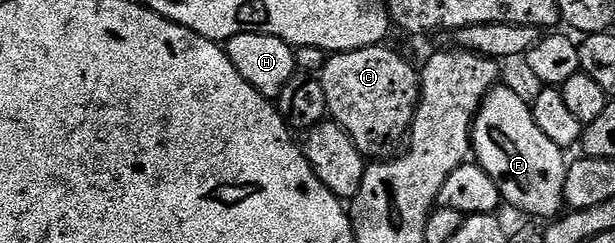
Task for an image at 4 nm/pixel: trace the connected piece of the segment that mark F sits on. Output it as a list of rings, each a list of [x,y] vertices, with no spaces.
[[[498,85],[489,92],[488,99],[485,100],[482,108],[477,113],[477,120],[473,122],[473,146],[472,150],[475,152],[476,162],[482,167],[482,169],[488,173],[493,181],[496,183],[496,187],[500,191],[502,200],[508,205],[508,203],[519,209],[523,213],[529,214],[529,217],[540,219],[545,218],[545,221],[556,218],[564,210],[565,200],[565,187],[566,187],[566,173],[568,171],[568,160],[565,159],[564,150],[555,145],[555,141],[549,140],[543,133],[543,129],[539,129],[539,125],[535,125],[535,117],[533,116],[532,106],[528,102],[521,103],[521,99],[512,91],[509,87],[504,85]]]

